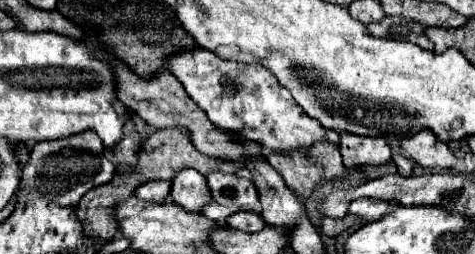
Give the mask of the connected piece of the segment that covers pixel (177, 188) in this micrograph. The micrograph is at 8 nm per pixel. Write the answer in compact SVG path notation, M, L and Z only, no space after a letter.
M194 169L178 171L178 175L172 179L170 199L190 213L202 213L202 207L212 203L206 177Z

